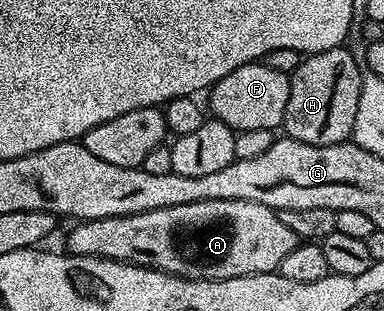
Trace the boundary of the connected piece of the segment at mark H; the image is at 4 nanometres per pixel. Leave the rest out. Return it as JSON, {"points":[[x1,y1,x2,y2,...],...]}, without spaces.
{"points":[[348,47,307,54,291,73,290,103,286,103,283,132,307,145,343,145,354,131,362,65]]}

